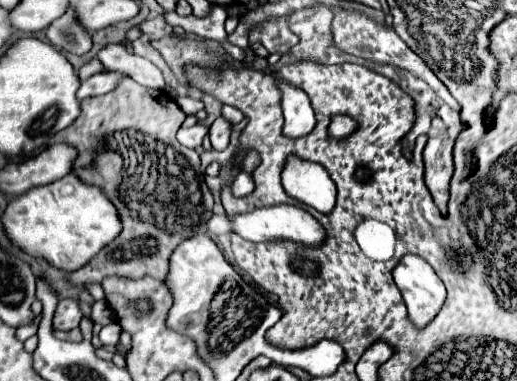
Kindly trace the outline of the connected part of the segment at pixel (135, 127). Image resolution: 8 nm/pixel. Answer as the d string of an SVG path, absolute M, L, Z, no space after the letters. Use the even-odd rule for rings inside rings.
M131 78L113 92L85 98L81 116L49 144L67 142L79 150L73 172L105 190L123 222L121 234L89 264L69 274L75 284L101 282L103 276L167 278L173 244L193 236L213 214L213 196L203 180L199 154L177 142L175 134L187 114L163 90L145 88Z

